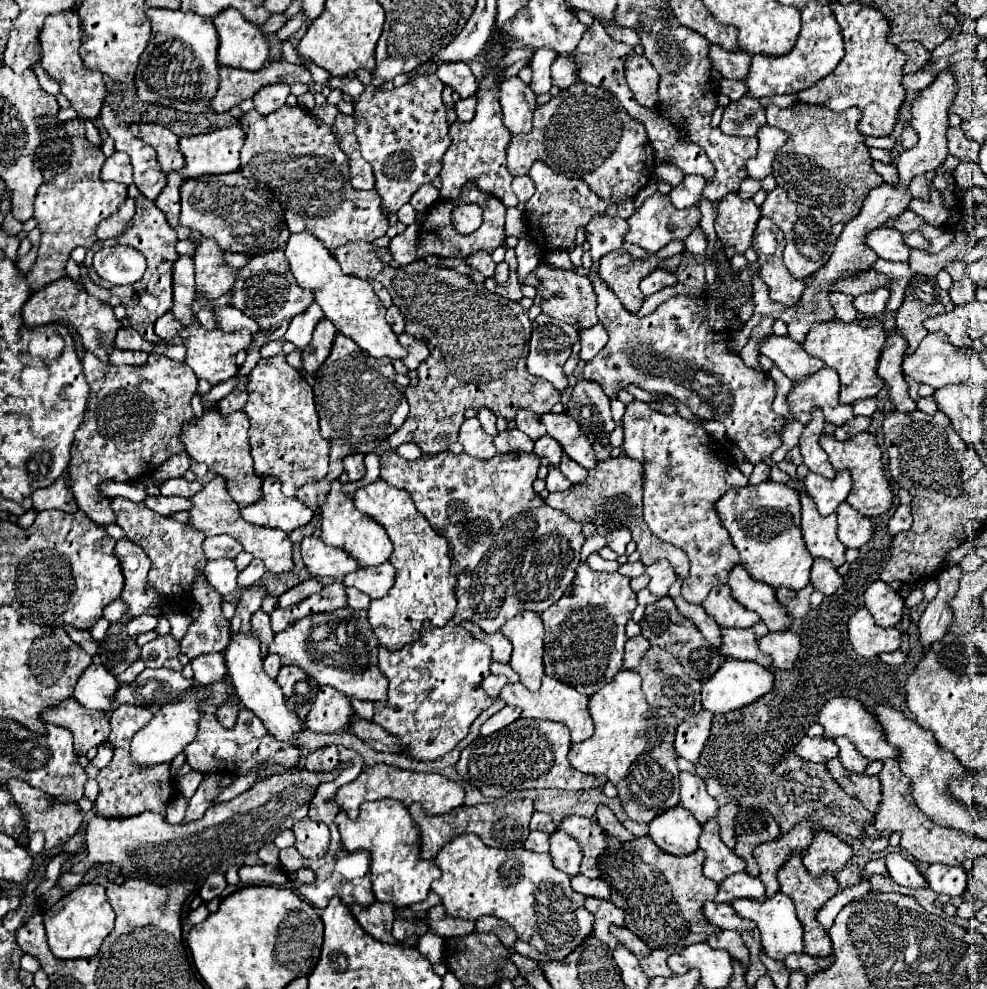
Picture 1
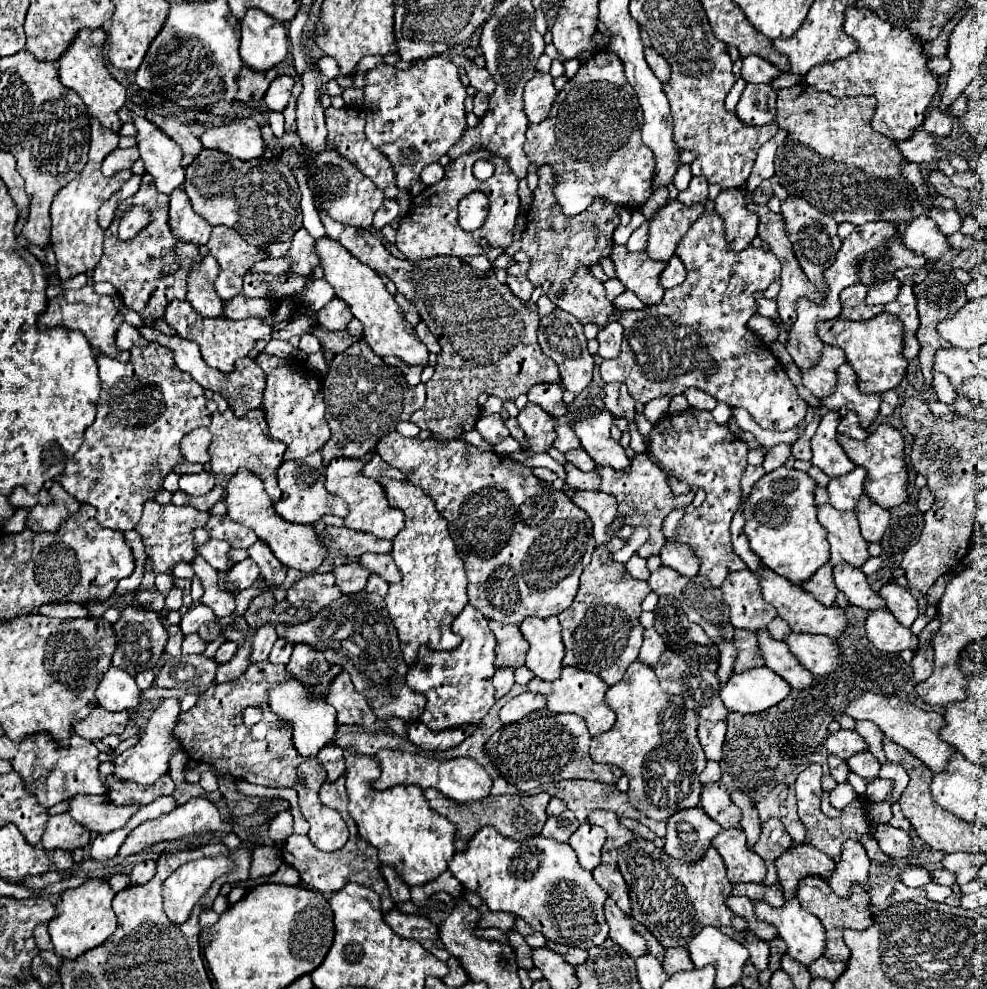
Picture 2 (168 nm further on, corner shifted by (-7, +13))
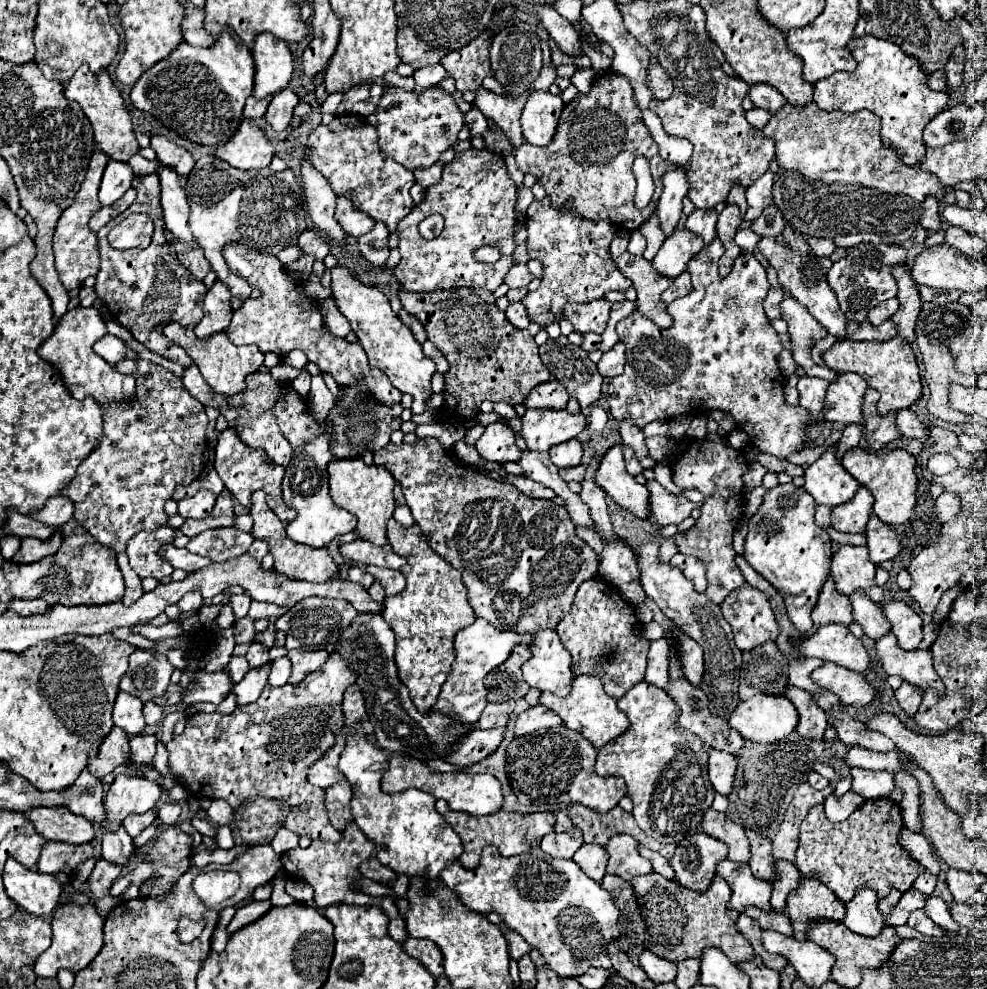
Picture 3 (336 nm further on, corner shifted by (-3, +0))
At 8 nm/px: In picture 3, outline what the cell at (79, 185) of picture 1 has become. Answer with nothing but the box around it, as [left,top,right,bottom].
[53,151,107,289]

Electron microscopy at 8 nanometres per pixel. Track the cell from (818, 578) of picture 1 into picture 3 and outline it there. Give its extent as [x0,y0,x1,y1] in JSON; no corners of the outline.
[851,591,891,641]

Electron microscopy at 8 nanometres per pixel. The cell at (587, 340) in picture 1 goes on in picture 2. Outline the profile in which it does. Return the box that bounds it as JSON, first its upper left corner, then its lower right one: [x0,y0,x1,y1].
[597,322,623,358]

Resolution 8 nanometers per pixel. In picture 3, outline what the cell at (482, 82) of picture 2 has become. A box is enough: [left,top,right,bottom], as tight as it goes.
[475,89,525,149]

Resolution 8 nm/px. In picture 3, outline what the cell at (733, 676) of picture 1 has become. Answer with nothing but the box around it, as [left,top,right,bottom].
[729,695,799,745]

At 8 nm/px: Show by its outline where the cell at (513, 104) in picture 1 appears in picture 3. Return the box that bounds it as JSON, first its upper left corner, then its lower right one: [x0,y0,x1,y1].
[521,91,563,147]

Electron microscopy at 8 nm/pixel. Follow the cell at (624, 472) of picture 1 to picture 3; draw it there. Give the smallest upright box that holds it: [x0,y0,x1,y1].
[647,481,701,525]

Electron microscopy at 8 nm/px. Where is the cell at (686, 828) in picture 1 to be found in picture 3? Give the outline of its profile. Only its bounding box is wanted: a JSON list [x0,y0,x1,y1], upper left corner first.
[671,833,727,891]

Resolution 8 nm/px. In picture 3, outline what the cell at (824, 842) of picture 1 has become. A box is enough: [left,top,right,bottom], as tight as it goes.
[845,889,885,937]

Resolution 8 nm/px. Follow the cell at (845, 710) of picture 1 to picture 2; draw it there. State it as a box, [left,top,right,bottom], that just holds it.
[843,692,953,772]

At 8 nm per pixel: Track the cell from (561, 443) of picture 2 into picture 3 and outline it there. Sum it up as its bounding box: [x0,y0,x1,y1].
[551,439,583,469]

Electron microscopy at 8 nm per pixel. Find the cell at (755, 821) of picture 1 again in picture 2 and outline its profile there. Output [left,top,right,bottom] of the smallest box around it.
[753,818,791,886]

